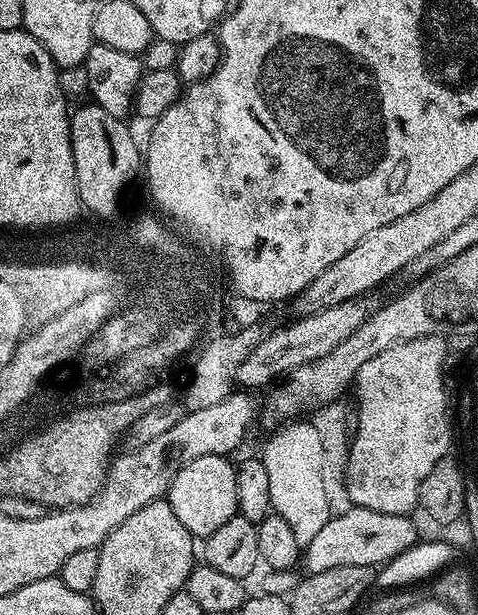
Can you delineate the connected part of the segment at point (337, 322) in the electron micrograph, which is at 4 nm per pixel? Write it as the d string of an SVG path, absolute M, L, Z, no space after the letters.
M356 299L337 303L328 309L300 316L295 319L299 321L293 322L292 325L283 325L272 333L270 330L238 368L236 382L244 390L256 391L255 389L261 388L262 385L270 386L286 378L305 363L313 363L313 359L321 359L321 355L329 355L329 351L333 351L337 343L345 343L345 339L349 339L349 335L353 335L353 331L357 331L357 327L365 323L369 312L369 306L365 302L366 300Z

